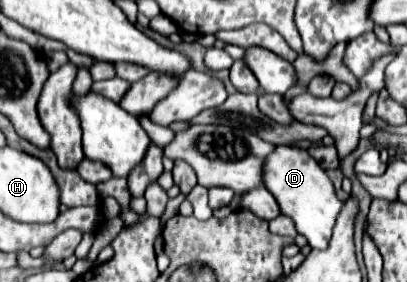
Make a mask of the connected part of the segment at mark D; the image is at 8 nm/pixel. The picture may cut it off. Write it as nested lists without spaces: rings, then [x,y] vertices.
[[[277,146],[275,152],[271,152],[265,160],[265,186],[279,202],[281,212],[295,222],[297,232],[307,238],[309,246],[315,250],[325,250],[325,246],[329,246],[337,216],[343,208],[343,200],[337,198],[327,172],[313,162],[307,150]]]

